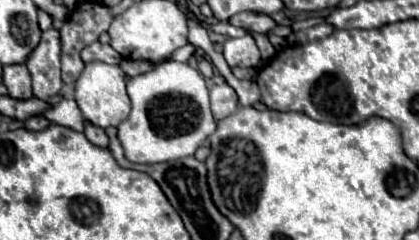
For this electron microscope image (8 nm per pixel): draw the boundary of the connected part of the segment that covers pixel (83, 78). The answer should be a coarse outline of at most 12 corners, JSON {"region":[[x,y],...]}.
{"region":[[88,62],[74,86],[84,120],[118,126],[130,114],[118,64]]}

